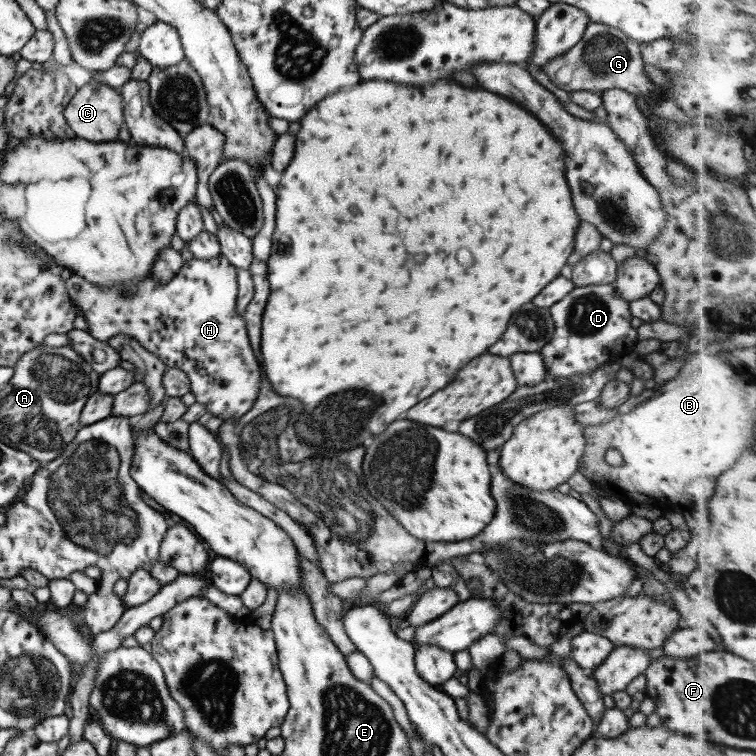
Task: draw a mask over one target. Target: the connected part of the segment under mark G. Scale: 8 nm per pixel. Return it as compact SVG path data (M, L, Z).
M588 22L581 39L565 55L560 55L545 64L541 70L548 79L566 93L572 91L592 91L595 93L610 89L620 89L641 97L655 93L655 84L642 70L640 46L623 32L606 24Z

